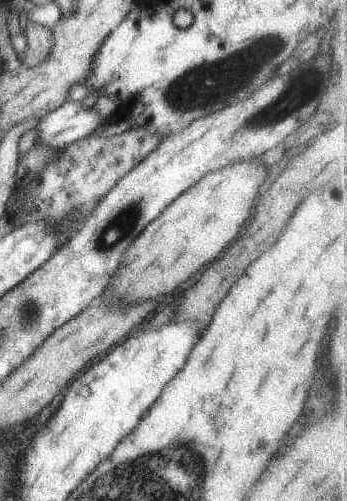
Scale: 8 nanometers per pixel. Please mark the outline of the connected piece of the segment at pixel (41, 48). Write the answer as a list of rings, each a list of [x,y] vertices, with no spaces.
[[[27,20],[24,27],[24,38],[26,39],[26,50],[22,52],[18,59],[20,66],[24,66],[24,68],[34,67],[38,65],[38,62],[48,58],[50,48],[54,46],[50,28]]]

